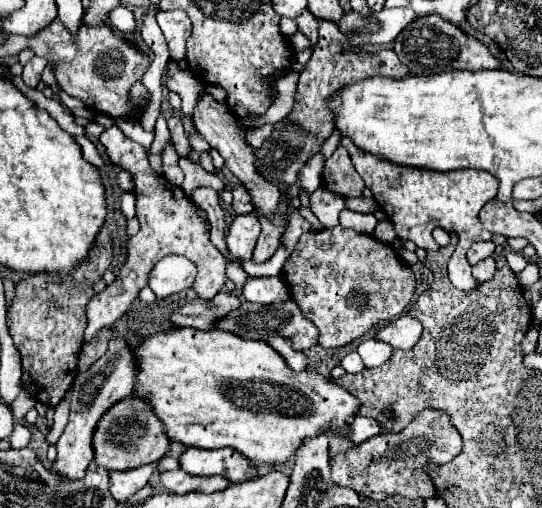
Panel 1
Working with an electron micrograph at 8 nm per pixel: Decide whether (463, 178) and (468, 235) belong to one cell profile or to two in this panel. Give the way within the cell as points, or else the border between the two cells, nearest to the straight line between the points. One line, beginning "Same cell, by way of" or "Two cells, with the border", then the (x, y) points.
Same cell, by way of (462, 210), (465, 219)

